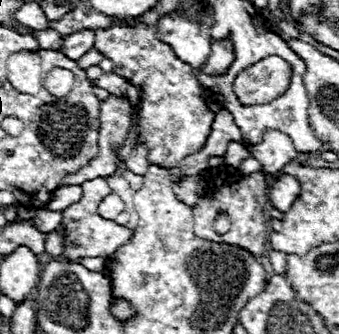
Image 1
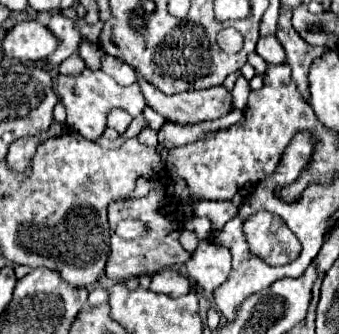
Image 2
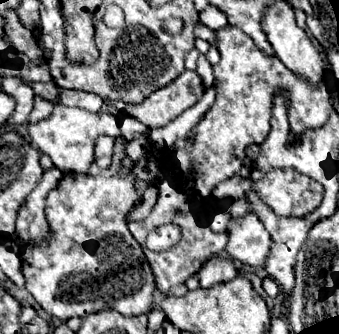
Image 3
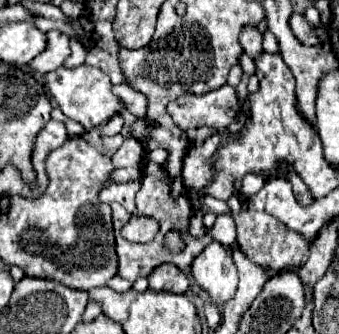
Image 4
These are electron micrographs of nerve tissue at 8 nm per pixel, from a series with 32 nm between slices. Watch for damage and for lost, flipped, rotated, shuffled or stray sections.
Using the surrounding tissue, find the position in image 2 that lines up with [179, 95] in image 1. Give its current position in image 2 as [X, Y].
[242, 161]

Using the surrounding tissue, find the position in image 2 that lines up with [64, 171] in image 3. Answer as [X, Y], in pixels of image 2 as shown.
[71, 128]

